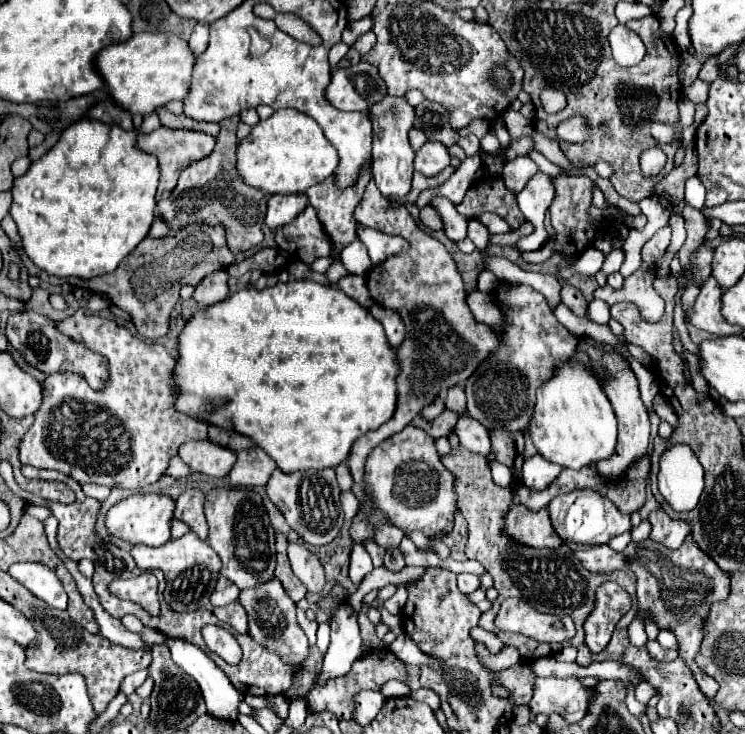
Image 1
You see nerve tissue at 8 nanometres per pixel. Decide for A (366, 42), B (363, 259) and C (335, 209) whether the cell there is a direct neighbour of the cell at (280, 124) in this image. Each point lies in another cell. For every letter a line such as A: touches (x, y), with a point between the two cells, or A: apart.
A: apart
B: apart
C: touches (319, 182)

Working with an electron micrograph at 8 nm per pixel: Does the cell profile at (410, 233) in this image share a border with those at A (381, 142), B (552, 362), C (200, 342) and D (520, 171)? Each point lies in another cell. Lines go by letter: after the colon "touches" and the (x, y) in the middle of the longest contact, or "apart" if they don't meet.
A: touches (379, 190)
B: touches (487, 358)
C: touches (394, 411)
D: apart

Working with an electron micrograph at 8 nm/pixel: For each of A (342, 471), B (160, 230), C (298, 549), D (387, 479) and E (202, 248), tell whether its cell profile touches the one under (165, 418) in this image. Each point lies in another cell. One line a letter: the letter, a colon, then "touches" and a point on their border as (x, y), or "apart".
A: apart
B: apart
C: apart
D: apart
E: touches (147, 339)

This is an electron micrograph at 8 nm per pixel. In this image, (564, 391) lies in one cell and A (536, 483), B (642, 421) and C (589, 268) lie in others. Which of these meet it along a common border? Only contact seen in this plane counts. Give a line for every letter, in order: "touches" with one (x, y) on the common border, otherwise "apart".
A: touches (549, 460)
B: touches (614, 414)
C: apart

